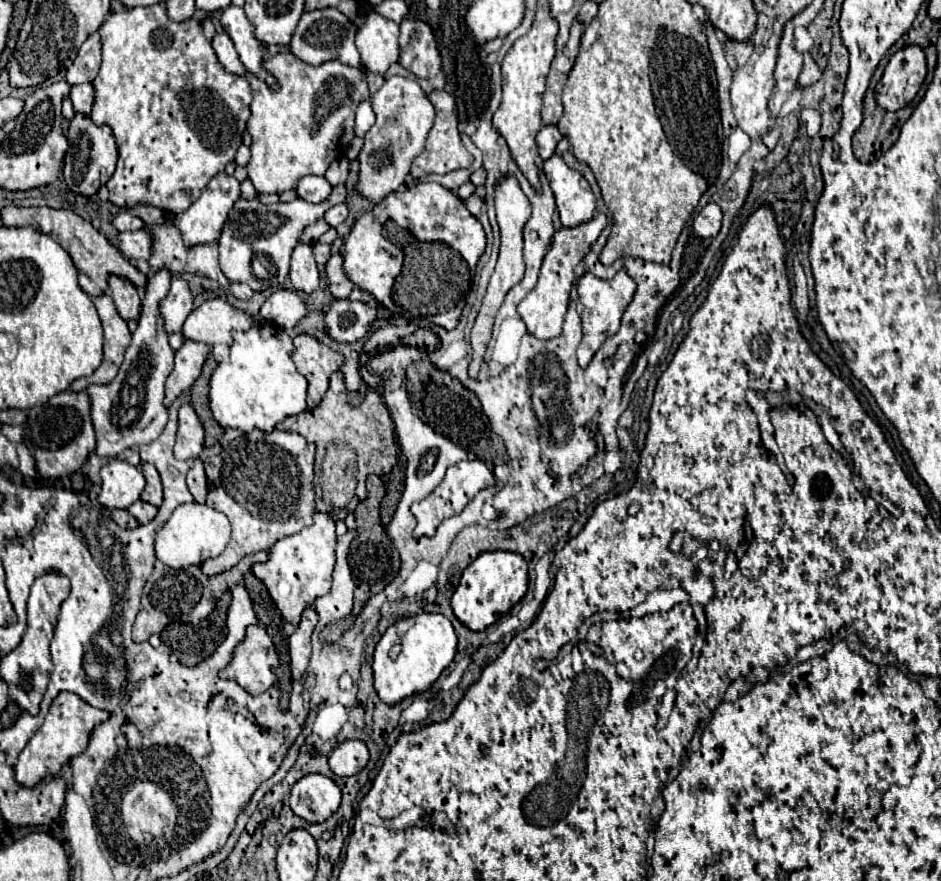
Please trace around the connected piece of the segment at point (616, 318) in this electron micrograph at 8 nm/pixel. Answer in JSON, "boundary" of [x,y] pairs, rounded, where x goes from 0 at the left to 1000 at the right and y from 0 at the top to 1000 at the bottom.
{"boundary":[[[657,308],[650,319],[633,317],[629,310],[621,310],[616,314],[614,335],[616,335],[616,344],[621,346],[621,353],[617,356],[621,383],[614,394],[614,414],[618,419],[625,417],[625,412],[629,410],[629,405],[638,396],[638,392],[644,387],[644,383],[650,383],[659,373],[659,362],[661,362],[667,344],[672,342],[674,330],[676,330],[676,321],[674,321],[674,317],[667,314],[665,308]]]}

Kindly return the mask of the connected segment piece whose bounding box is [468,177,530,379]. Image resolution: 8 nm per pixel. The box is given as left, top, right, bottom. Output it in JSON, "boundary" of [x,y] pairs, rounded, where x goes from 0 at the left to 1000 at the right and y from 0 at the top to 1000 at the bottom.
{"boundary":[[[538,201],[536,205],[529,208],[527,212],[527,246],[529,246],[529,255],[531,255],[531,267],[533,267],[533,276],[531,276],[531,289],[529,289],[529,299],[527,299],[527,308],[519,321],[519,333],[514,335],[514,342],[512,342],[512,348],[510,348],[510,355],[506,360],[506,367],[502,371],[502,410],[499,410],[499,417],[497,417],[497,426],[502,430],[506,430],[508,421],[510,421],[510,414],[514,410],[514,401],[516,401],[516,394],[519,394],[519,387],[521,387],[521,380],[523,380],[523,371],[525,371],[525,360],[538,337],[538,333],[548,323],[553,321],[553,317],[557,314],[557,292],[555,292],[555,260],[557,260],[557,253],[561,251],[561,244],[563,244],[563,230],[559,226],[559,221],[555,219],[550,205],[546,201]]]}

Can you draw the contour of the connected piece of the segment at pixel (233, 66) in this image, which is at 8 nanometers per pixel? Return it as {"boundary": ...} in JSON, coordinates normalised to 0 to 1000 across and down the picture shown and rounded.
{"boundary":[[[238,35],[230,37],[227,44],[225,44],[225,53],[227,53],[234,72],[240,76],[240,81],[251,83],[251,85],[261,85],[261,78],[255,72],[253,62],[251,62],[251,56],[249,56],[249,49],[247,49],[242,37],[238,37]]]}

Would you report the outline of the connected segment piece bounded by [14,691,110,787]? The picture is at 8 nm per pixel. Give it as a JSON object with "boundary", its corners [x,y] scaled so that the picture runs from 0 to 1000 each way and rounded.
{"boundary":[[[66,784],[55,796],[53,807],[51,807],[45,825],[34,834],[34,839],[28,843],[28,848],[19,857],[19,864],[17,864],[17,871],[15,871],[17,886],[26,893],[36,893],[47,882],[60,880],[66,873],[68,866],[72,866],[77,859],[85,857],[91,850],[98,827],[104,821],[113,818],[115,814],[117,812],[113,807],[94,800],[85,789],[74,787],[74,784]]]}

